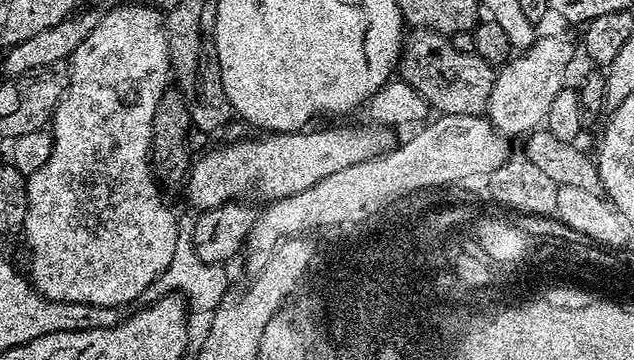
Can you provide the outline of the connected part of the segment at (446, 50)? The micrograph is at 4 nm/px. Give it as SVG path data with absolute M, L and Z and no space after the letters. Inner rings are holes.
M416 28L405 37L400 47L398 74L403 82L410 84L410 88L417 90L427 100L433 111L474 116L487 111L497 71L476 53L458 52L451 37Z

